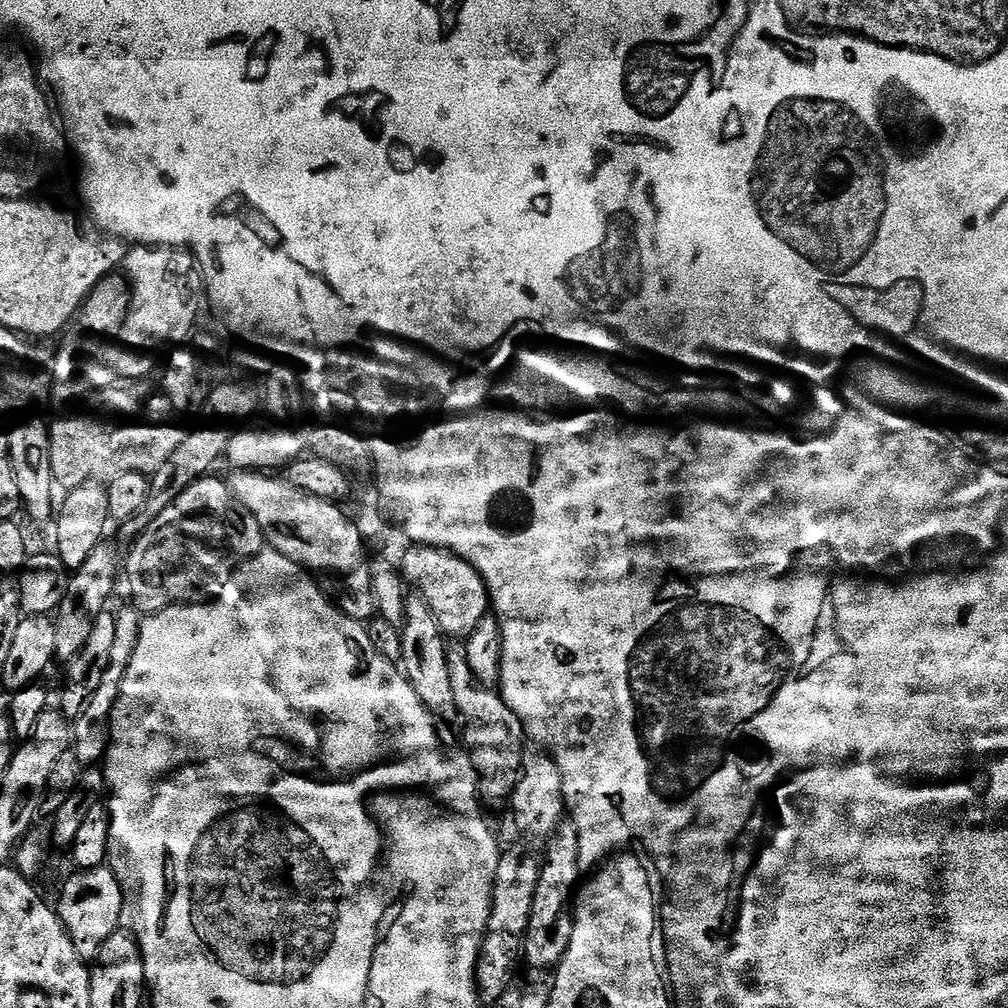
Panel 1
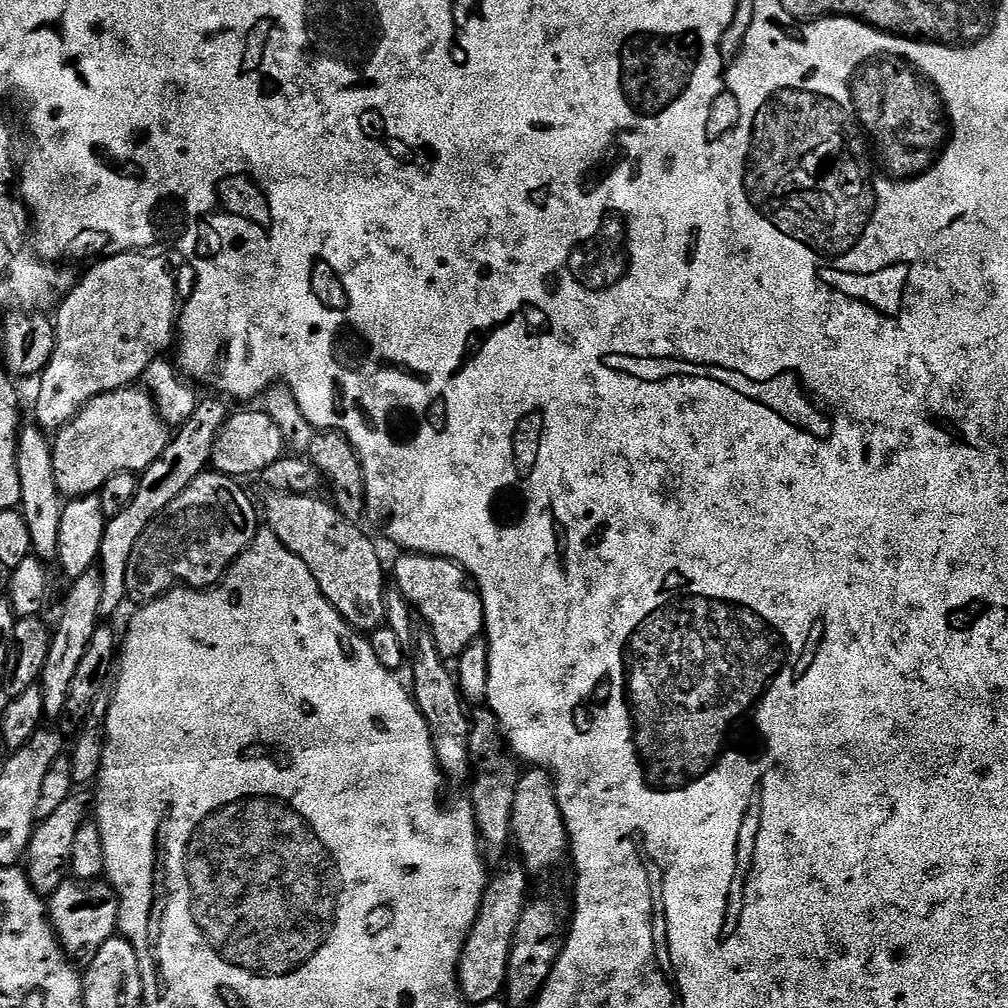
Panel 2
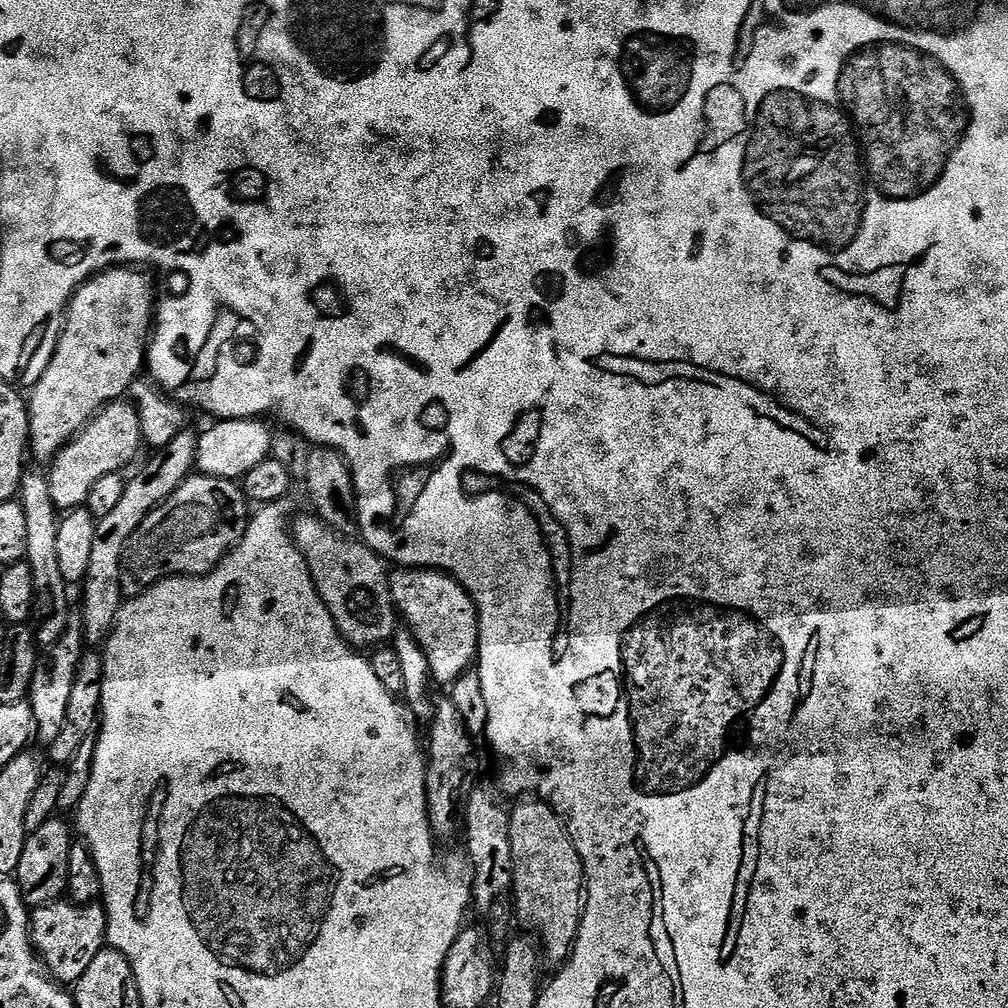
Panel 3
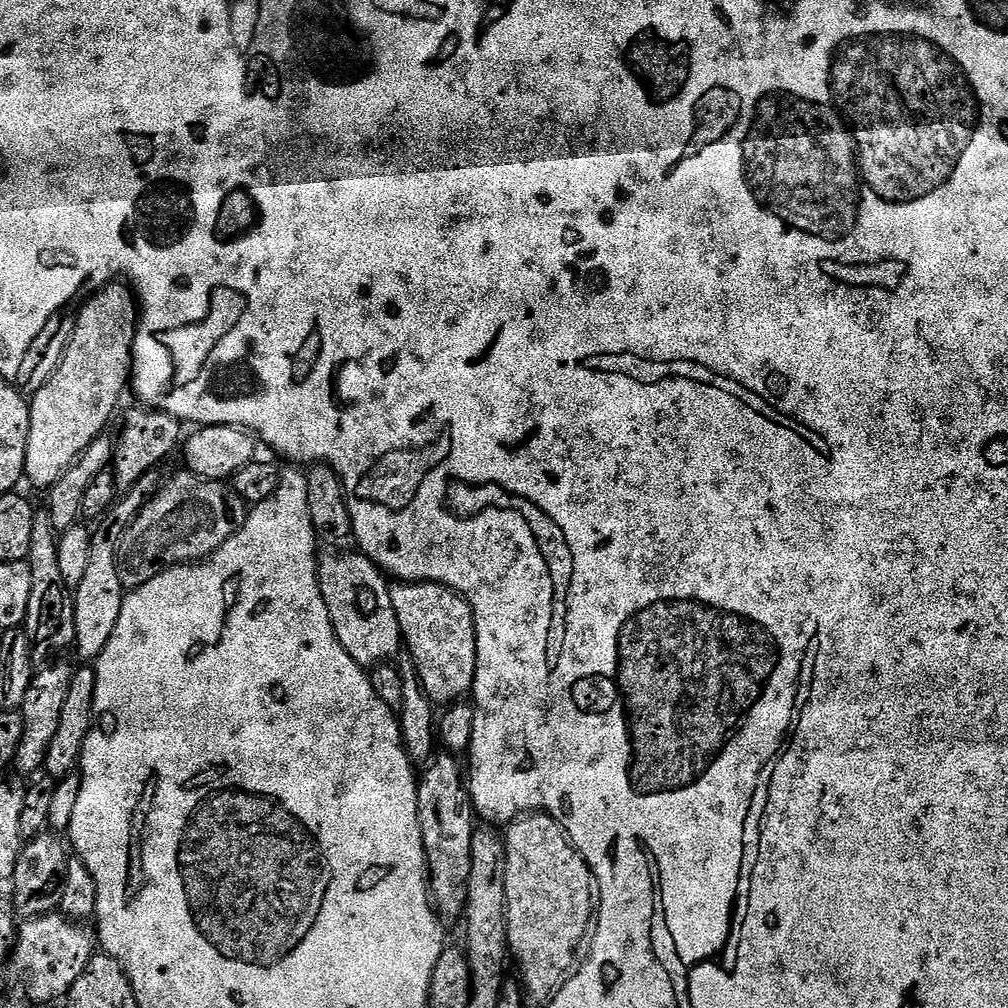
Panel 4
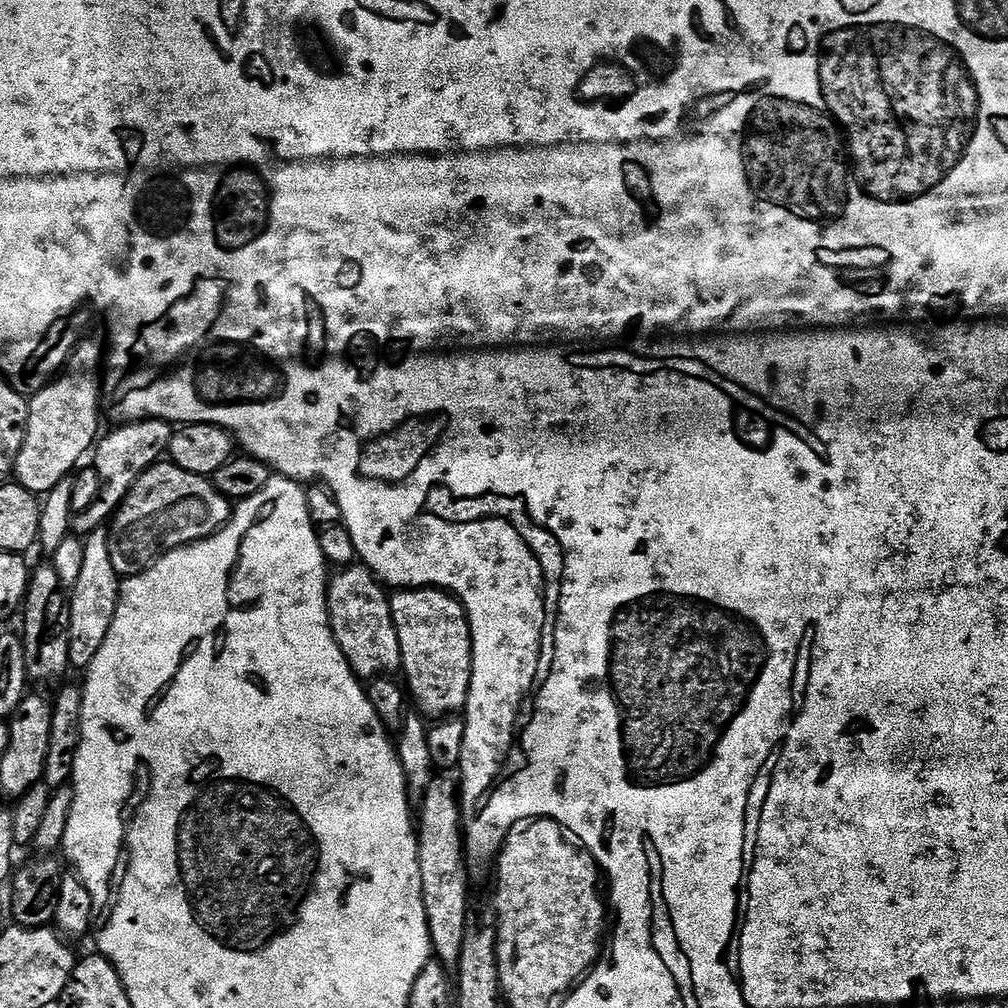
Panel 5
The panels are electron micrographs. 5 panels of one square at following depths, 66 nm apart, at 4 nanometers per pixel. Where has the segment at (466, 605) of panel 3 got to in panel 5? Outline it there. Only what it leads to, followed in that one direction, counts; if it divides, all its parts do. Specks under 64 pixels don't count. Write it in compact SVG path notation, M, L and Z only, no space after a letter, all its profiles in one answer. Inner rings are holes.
M438 588L396 590L391 593L390 599L394 626L398 630L402 676L411 699L413 696L421 708L417 709L428 718L448 718L463 713L468 706L468 691L472 681L472 628L468 624L466 610L452 593L441 592Z

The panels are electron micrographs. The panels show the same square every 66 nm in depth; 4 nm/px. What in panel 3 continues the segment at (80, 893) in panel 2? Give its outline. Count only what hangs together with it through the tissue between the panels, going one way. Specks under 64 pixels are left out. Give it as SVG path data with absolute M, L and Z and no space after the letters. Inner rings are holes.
M61 898L54 904L43 904L30 912L32 946L45 969L61 985L72 986L86 974L90 962L106 946L108 938L108 914L103 903L78 904Z

